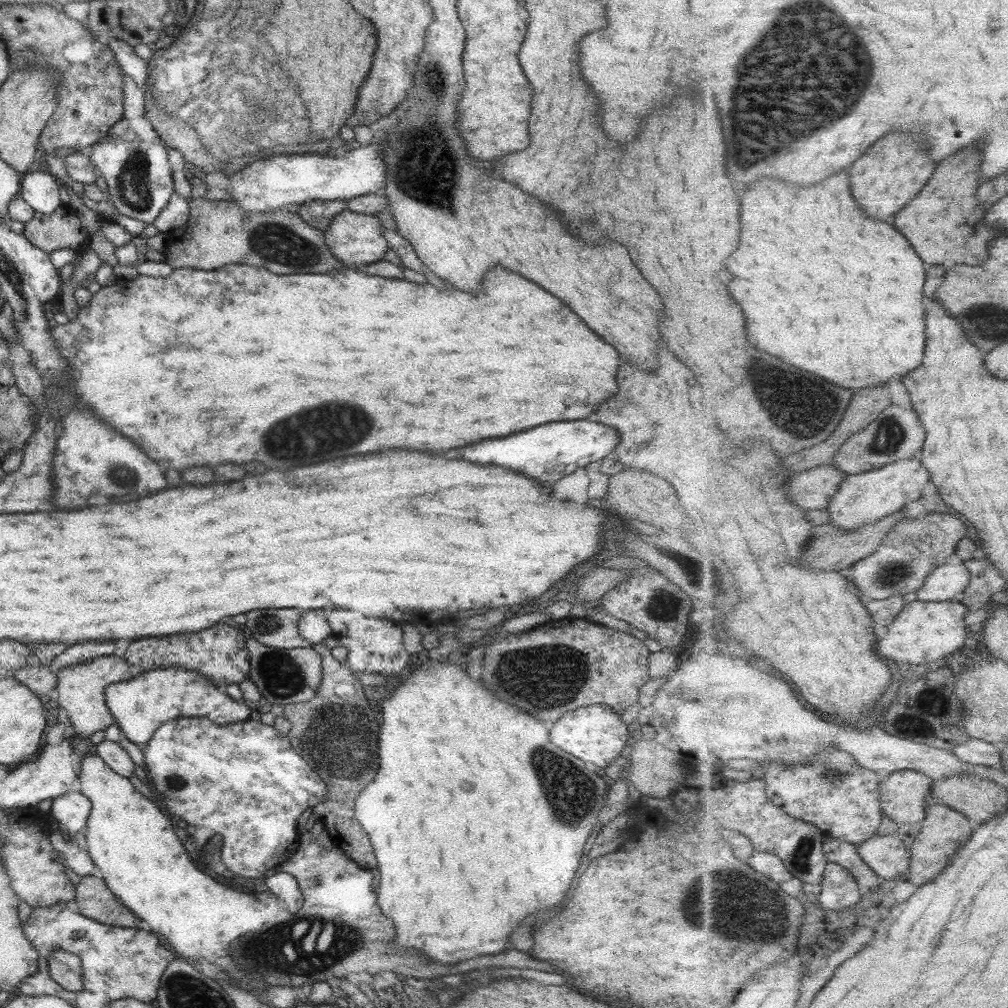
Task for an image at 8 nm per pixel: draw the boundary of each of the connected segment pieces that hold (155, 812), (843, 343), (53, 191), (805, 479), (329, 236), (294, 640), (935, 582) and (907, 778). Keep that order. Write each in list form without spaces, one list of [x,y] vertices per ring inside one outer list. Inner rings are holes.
[[[82,753],[81,755],[76,789],[91,803],[91,811],[87,815],[84,826],[86,832],[83,846],[86,847],[95,868],[99,870],[106,887],[125,906],[125,909],[133,912],[139,921],[143,920],[149,925],[149,931],[159,936],[175,957],[183,958],[195,965],[197,956],[201,956],[211,964],[223,968],[222,972],[227,972],[231,978],[235,978],[235,982],[241,980],[241,972],[235,972],[229,958],[225,958],[227,956],[225,946],[247,932],[265,932],[267,928],[271,928],[271,920],[269,920],[273,918],[269,914],[271,905],[265,905],[255,896],[225,888],[224,883],[215,882],[210,876],[201,874],[191,864],[172,826],[169,826],[169,820],[159,811],[154,802],[139,794],[129,783],[128,778],[114,774],[97,755]]]
[[[839,174],[839,176],[827,178],[811,188],[801,188],[797,184],[789,184],[789,182],[773,180],[773,178],[755,182],[753,188],[745,192],[745,200],[741,206],[743,208],[743,212],[741,212],[741,222],[743,222],[741,246],[727,260],[727,268],[735,274],[737,280],[743,280],[741,288],[753,294],[753,296],[733,296],[735,300],[739,300],[739,306],[745,310],[749,342],[753,342],[753,346],[757,346],[759,350],[765,350],[769,354],[775,354],[797,368],[809,370],[813,374],[821,374],[821,378],[825,378],[829,382],[837,382],[837,386],[845,386],[845,388],[858,391],[867,387],[881,386],[896,377],[902,378],[912,370],[919,368],[926,359],[928,327],[925,321],[926,310],[923,306],[923,286],[925,286],[927,264],[917,254],[916,249],[913,250],[915,247],[909,244],[908,238],[900,230],[895,230],[891,226],[891,222],[869,220],[868,214],[863,214],[864,207],[860,203],[857,204],[855,198],[851,196],[851,180],[849,174]]]
[[[48,172],[24,173],[17,197],[23,199],[35,212],[51,214],[61,204],[57,194],[59,185]]]
[[[826,463],[795,473],[787,480],[786,493],[805,510],[819,510],[830,506],[830,499],[840,489],[847,473]]]
[[[347,209],[333,217],[328,229],[323,231],[323,238],[328,252],[342,262],[343,267],[373,264],[380,261],[388,249],[387,242],[383,238],[383,227],[377,217]]]
[[[295,609],[249,610],[245,613],[249,636],[272,649],[314,647],[298,635],[300,612]]]
[[[953,560],[945,566],[939,566],[929,574],[917,594],[917,599],[925,602],[953,601],[957,594],[965,592],[971,582],[969,566],[962,561]]]
[[[901,770],[882,775],[880,782],[882,810],[902,828],[908,823],[915,824],[926,819],[925,798],[931,796],[934,781],[921,773],[915,770]]]

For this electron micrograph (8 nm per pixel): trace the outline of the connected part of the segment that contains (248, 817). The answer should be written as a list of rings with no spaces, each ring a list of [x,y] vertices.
[[[177,717],[176,719],[168,720],[161,723],[155,732],[151,735],[151,738],[143,744],[141,748],[143,755],[143,762],[147,771],[147,778],[149,779],[149,786],[154,792],[155,797],[159,798],[165,806],[167,812],[171,812],[173,816],[185,820],[187,824],[191,826],[203,826],[203,828],[209,828],[213,830],[215,834],[221,836],[221,862],[223,866],[229,872],[232,872],[232,876],[244,876],[245,878],[259,878],[261,874],[265,874],[265,870],[285,862],[295,850],[293,850],[293,844],[297,844],[297,832],[295,832],[295,826],[297,826],[297,818],[301,812],[305,812],[307,808],[311,806],[317,806],[319,802],[325,800],[326,786],[321,781],[321,778],[315,774],[315,771],[311,770],[304,758],[301,758],[300,754],[297,754],[293,747],[290,745],[288,736],[285,733],[281,733],[272,726],[262,724],[259,720],[249,719],[241,722],[234,722],[231,724],[224,724],[223,726],[217,726],[214,722],[211,722],[207,717]]]

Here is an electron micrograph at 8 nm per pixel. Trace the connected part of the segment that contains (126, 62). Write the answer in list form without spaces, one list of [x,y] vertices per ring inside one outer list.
[[[109,36],[107,46],[113,51],[120,70],[144,91],[149,62],[140,59],[134,53],[134,49],[122,40]]]

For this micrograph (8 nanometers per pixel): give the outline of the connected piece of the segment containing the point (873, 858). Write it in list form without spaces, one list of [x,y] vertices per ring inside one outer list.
[[[899,834],[876,835],[865,841],[858,848],[861,858],[880,876],[883,880],[899,878],[899,874],[907,874],[911,866],[912,854],[909,854],[909,842]]]

